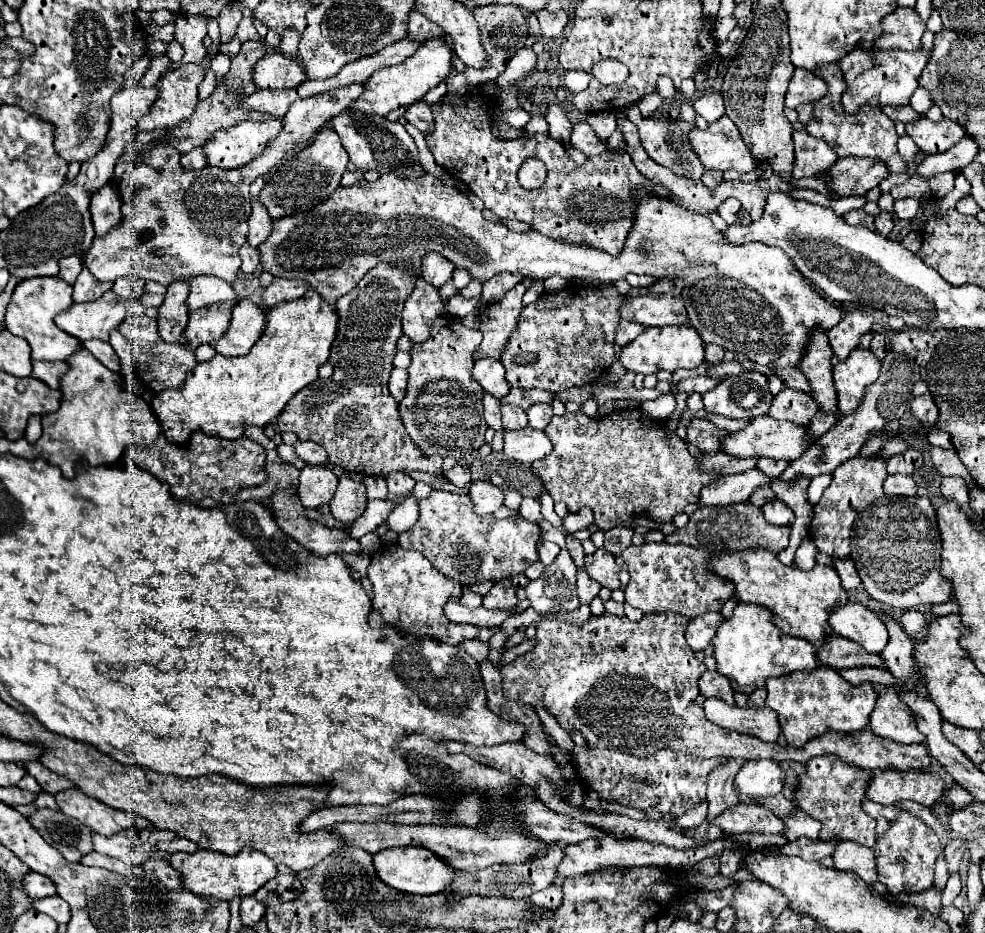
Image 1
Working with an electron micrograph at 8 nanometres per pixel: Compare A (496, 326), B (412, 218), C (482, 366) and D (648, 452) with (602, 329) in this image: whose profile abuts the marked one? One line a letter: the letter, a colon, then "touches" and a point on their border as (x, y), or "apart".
A: touches (512, 332)
B: touches (588, 281)
C: touches (504, 373)
D: apart

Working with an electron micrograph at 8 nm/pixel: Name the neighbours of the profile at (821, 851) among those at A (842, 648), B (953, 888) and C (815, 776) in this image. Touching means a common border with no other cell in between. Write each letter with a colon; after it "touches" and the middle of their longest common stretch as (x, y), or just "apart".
A: apart
B: apart
C: touches (827, 840)

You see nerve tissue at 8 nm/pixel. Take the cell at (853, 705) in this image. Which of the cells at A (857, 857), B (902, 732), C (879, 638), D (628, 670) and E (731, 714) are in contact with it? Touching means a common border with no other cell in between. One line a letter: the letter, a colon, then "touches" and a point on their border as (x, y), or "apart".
A: apart
B: touches (874, 706)
C: apart
D: touches (826, 732)
E: touches (776, 715)

